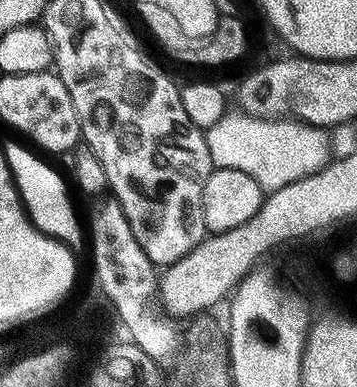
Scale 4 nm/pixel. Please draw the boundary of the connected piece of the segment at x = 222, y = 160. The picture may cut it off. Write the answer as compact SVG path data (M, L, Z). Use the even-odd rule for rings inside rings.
M234 109L205 130L213 168L232 168L246 173L261 189L271 191L312 176L329 160L328 137L321 126L295 119L252 117Z

